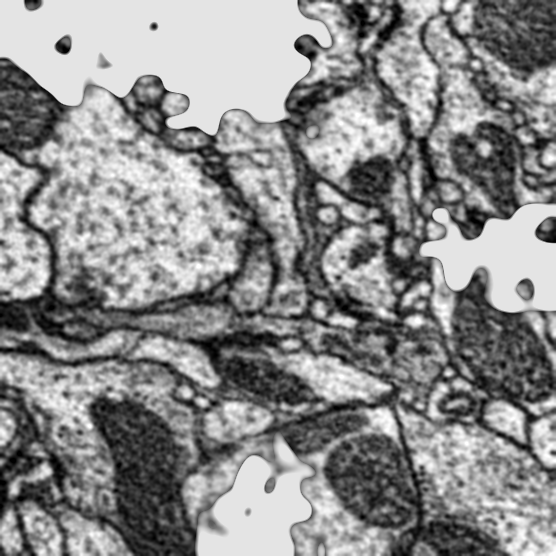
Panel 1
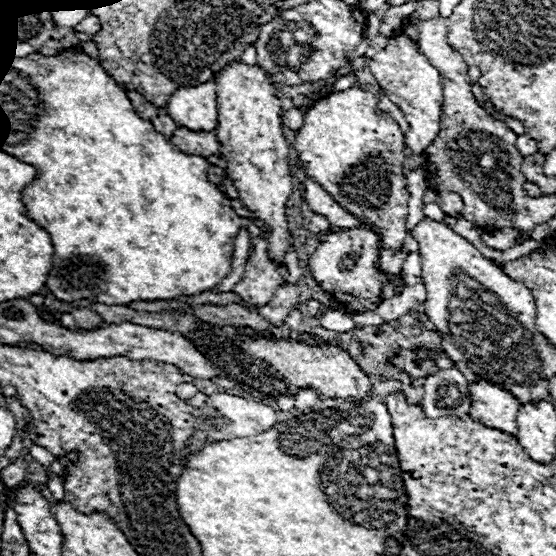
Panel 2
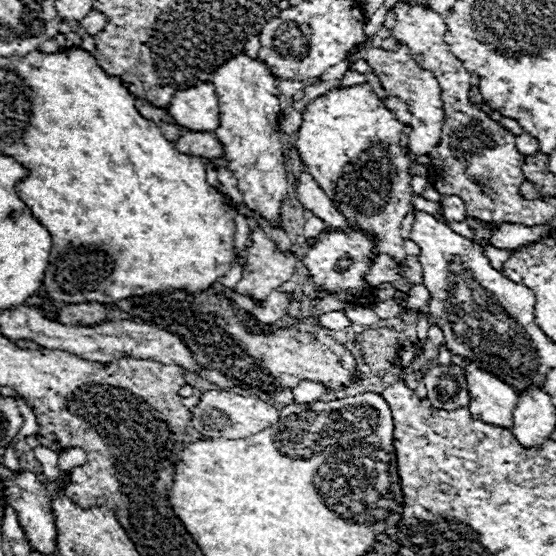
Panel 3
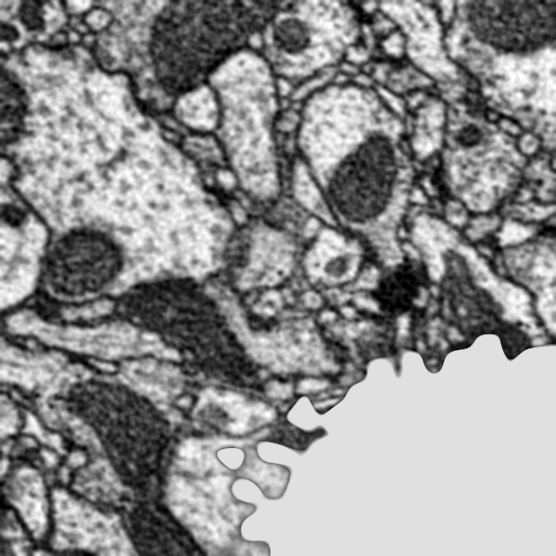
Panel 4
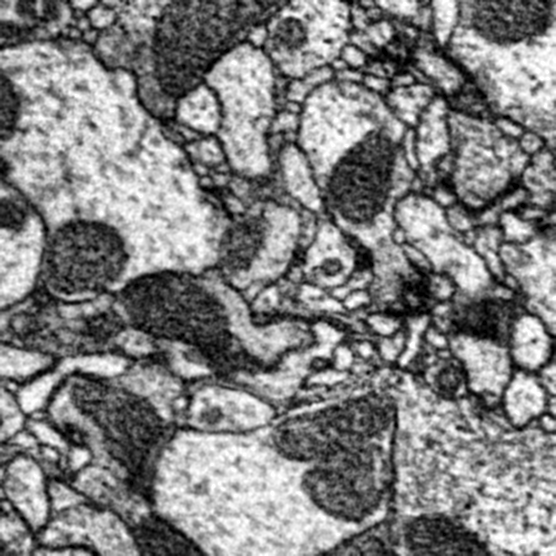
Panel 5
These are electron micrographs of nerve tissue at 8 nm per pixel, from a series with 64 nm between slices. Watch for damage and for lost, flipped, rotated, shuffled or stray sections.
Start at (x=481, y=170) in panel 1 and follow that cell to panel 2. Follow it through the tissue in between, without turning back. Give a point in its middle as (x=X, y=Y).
(x=477, y=157)

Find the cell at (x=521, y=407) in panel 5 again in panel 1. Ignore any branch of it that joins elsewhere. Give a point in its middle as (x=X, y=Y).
(x=549, y=439)

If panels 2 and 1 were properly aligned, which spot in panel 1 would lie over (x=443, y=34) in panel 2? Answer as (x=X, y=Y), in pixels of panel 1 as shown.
(x=443, y=29)

